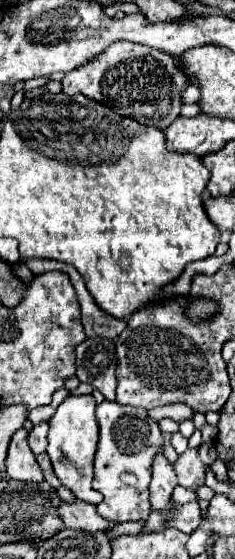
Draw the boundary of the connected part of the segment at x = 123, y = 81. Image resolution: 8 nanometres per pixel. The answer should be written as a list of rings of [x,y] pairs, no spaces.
[[[115,42],[87,64],[67,72],[61,86],[65,94],[85,94],[143,126],[165,130],[181,112],[181,92],[189,80],[171,54],[135,42]]]

